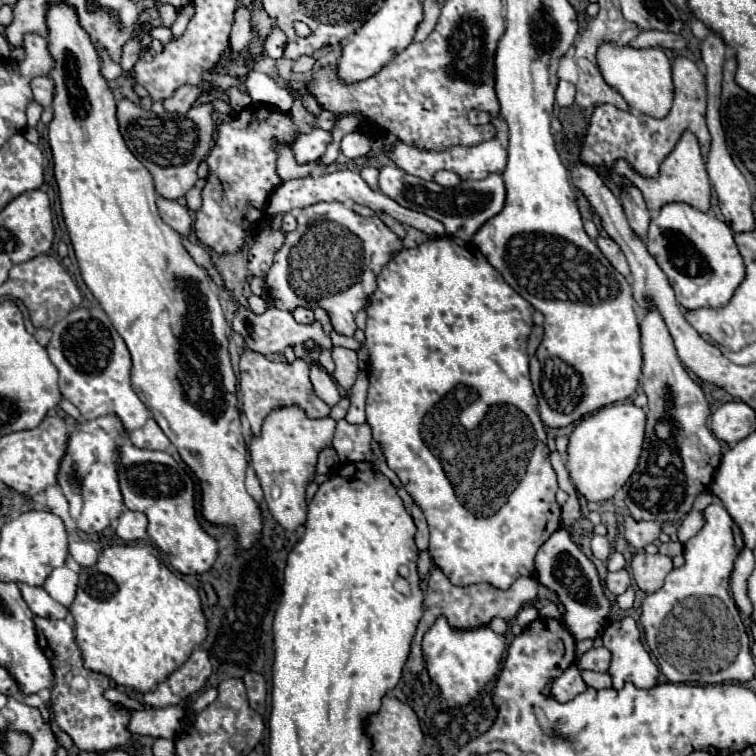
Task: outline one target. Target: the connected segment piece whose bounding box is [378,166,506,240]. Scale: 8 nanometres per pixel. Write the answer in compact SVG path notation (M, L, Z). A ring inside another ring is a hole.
M382 166L380 168L380 178L378 178L378 188L382 194L390 196L392 200L396 200L398 204L402 204L404 208L410 210L420 210L436 220L440 220L446 226L448 234L454 234L462 240L470 240L472 234L492 216L496 216L502 206L504 206L504 198L506 198L506 190L504 190L504 182L500 174L490 174L486 180L466 180L460 184L458 188L446 188L440 186L436 182L428 182L422 180L418 176L406 174L404 170L400 172L400 168L396 166ZM402 176L402 182L400 182Z

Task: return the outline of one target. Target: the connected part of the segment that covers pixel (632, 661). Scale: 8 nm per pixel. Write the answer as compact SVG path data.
M626 616L622 620L610 622L602 634L602 642L604 646L612 652L612 662L610 662L610 670L608 674L612 676L612 686L616 690L620 690L626 682L632 682L638 688L652 688L658 682L658 666L654 664L654 660L650 658L650 654L644 650L642 642L640 642L640 630L636 626L636 620L632 616Z

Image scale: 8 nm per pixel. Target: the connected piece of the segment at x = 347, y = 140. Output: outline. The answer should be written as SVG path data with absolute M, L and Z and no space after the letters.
M354 132L354 134L346 134L342 138L340 144L344 156L348 158L356 158L356 156L366 156L370 152L370 138L364 132Z

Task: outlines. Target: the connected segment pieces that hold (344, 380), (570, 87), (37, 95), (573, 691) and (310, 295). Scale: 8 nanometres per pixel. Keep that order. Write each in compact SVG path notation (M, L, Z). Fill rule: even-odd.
M332 346L332 360L336 364L336 372L334 372L336 382L344 390L350 390L356 382L356 376L358 376L358 356L356 356L356 352L342 348L342 346Z
M564 80L558 82L558 88L556 88L556 102L558 102L560 106L570 106L570 104L574 102L574 94L576 94L574 84L564 82Z
M36 76L30 82L30 88L34 92L34 100L40 102L42 106L48 106L54 96L54 82L48 76Z
M570 666L562 676L558 676L554 682L552 682L552 696L560 702L568 702L572 700L574 696L582 694L586 690L586 682L582 680L582 672L578 670L578 666Z
M318 202L294 212L298 228L286 234L284 246L276 252L274 264L266 274L268 292L276 298L276 308L292 310L292 306L324 308L338 334L352 336L356 330L354 316L364 308L364 302L376 290L376 276L390 260L390 252L402 250L402 240L380 220L380 216L360 216L342 202Z

